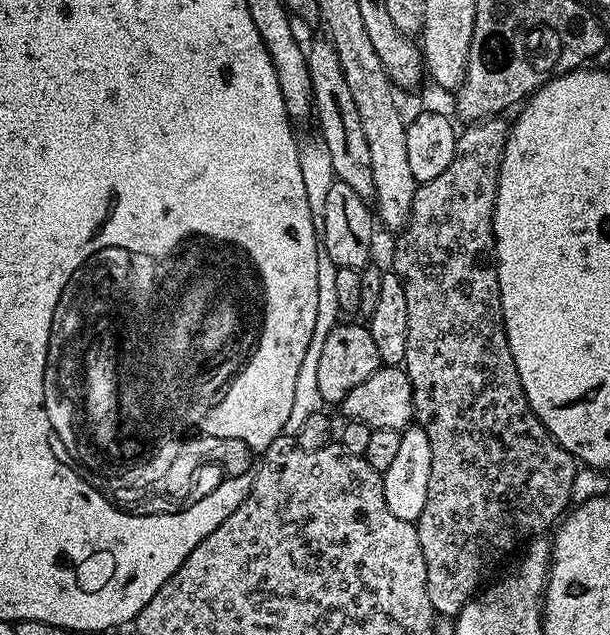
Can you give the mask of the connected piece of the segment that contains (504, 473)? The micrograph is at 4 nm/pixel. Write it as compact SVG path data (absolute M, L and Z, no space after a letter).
M503 117L480 119L464 126L467 127L464 131L462 128L458 132L455 140L455 156L453 161L449 161L449 169L445 169L445 173L441 173L441 177L433 177L433 181L416 186L411 216L406 227L398 232L396 239L399 240L395 243L393 273L405 289L405 310L409 313L409 333L405 337L405 357L402 366L413 385L414 422L421 429L425 429L425 437L429 437L429 453L433 453L429 493L425 497L425 509L421 509L421 517L417 521L417 526L421 541L421 553L425 553L429 601L433 605L436 616L439 617L459 615L463 606L484 586L485 580L488 578L486 575L494 569L498 559L505 558L514 547L520 546L519 548L522 548L528 541L547 533L547 530L550 532L564 518L568 508L572 506L571 490L575 487L577 461L552 437L549 429L545 429L545 425L537 417L537 413L533 413L533 409L525 397L525 389L521 385L521 377L517 373L517 365L513 361L513 353L509 349L507 340L507 330L503 324L503 306L499 292L499 265L495 257L493 216L495 215L495 194L499 184L499 170L509 130L508 120L505 120L506 118Z

